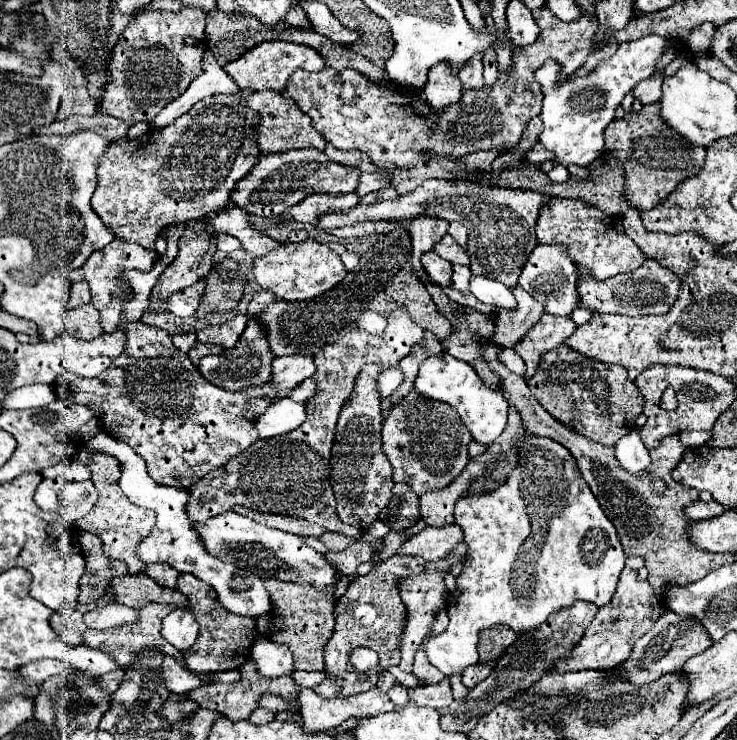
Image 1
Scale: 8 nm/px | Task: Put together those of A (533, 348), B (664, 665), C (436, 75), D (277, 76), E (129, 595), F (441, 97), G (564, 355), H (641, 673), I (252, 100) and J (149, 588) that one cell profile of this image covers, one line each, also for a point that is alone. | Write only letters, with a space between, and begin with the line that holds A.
A
B H
C F
D
E J
G
I

